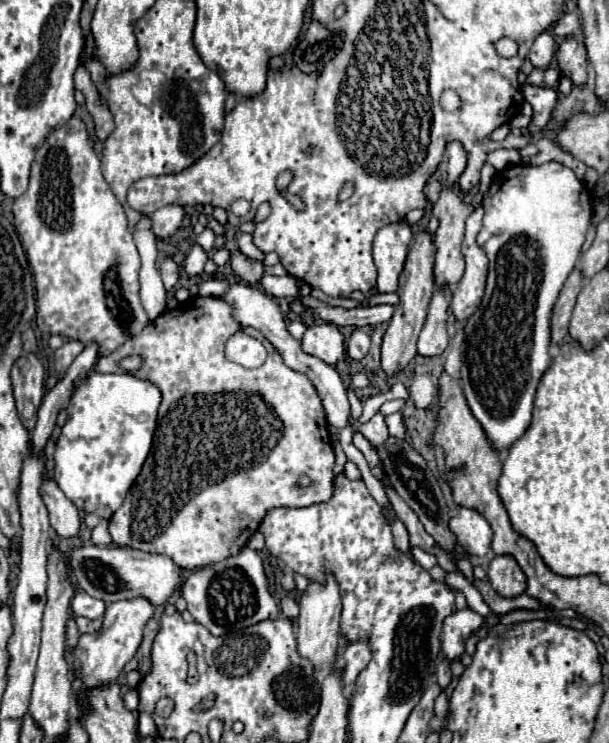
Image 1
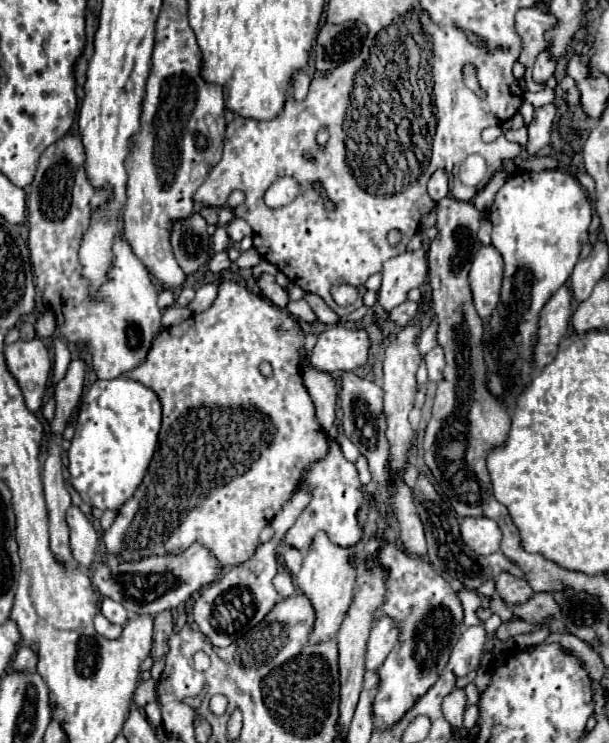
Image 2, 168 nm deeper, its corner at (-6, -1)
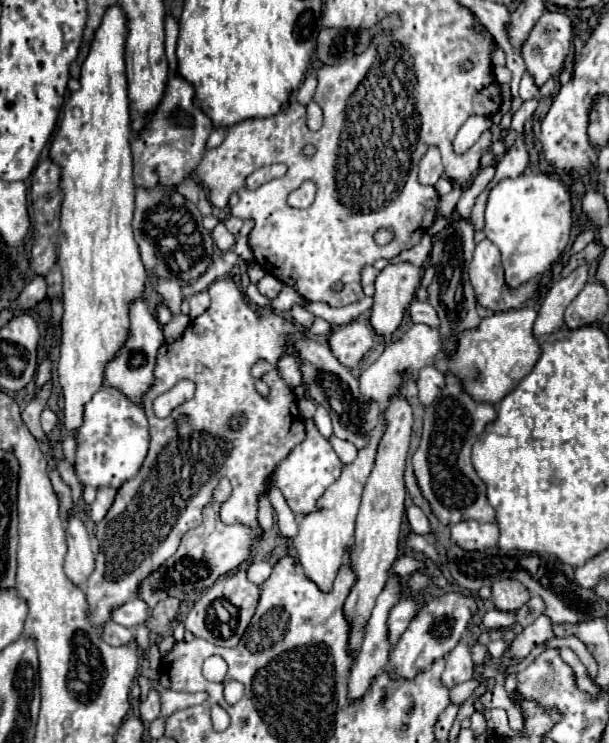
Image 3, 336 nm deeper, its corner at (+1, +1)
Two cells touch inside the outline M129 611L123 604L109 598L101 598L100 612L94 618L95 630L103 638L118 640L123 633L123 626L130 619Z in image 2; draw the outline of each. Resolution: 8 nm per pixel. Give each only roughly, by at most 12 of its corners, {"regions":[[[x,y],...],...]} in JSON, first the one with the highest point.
{"regions":[[[101,598],[100,613],[122,626],[131,616],[123,604]],[[100,612],[94,618],[95,630],[103,638],[118,640],[123,626],[111,623]]]}

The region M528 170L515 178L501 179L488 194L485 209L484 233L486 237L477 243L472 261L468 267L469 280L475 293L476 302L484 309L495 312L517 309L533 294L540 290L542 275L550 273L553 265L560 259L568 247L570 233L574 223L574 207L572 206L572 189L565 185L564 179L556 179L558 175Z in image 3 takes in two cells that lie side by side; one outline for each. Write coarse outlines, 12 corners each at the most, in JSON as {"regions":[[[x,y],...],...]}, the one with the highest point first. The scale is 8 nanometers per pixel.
{"regions":[[[528,170],[488,194],[484,233],[509,289],[568,247],[572,189]],[[477,243],[467,270],[476,302],[495,312],[517,309],[540,281],[515,290],[505,282],[500,250]]]}

